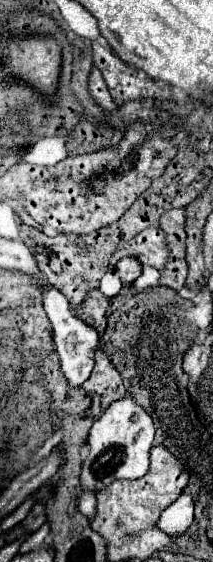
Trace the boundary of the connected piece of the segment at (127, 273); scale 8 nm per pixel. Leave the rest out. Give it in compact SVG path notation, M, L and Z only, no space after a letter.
M124 257L124 259L120 259L120 261L116 263L116 271L118 271L118 275L120 275L120 281L122 281L124 285L130 285L130 283L134 283L134 281L140 277L142 265L140 265L134 257Z

